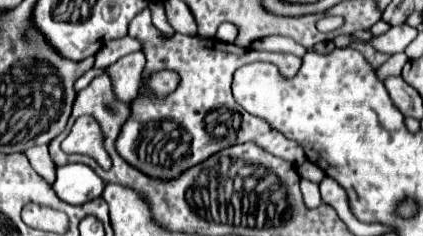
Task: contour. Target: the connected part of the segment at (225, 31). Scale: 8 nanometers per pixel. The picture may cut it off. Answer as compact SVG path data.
M223 23L219 26L216 38L227 43L233 43L237 37L237 27L232 23Z

